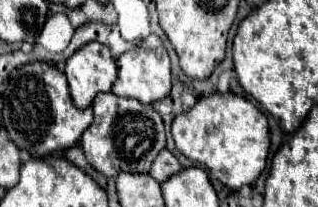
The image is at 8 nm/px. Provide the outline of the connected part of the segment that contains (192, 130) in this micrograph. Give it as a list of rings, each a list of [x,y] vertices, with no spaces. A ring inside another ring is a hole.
[[[232,92],[198,98],[196,106],[182,112],[172,122],[176,148],[192,162],[206,168],[216,180],[228,188],[250,186],[266,166],[270,150],[266,116],[242,96]]]

